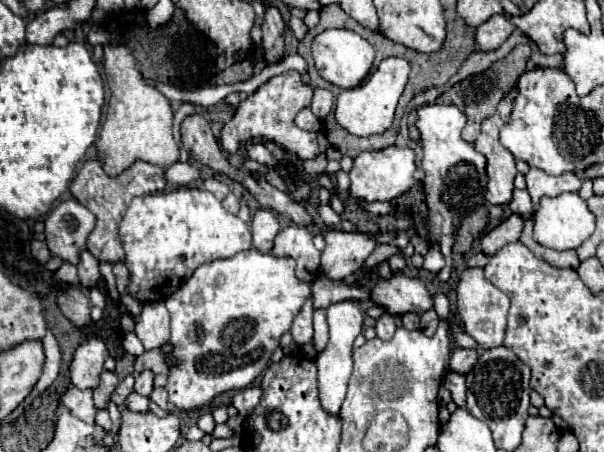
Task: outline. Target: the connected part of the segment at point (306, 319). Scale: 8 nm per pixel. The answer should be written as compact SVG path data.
M308 298L302 306L302 310L298 312L298 316L294 318L292 322L292 336L294 336L294 342L298 346L306 344L312 340L312 314L314 314L314 306L312 306L312 298Z

